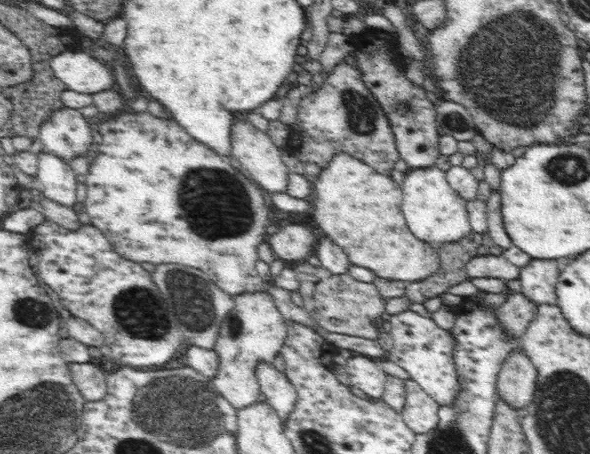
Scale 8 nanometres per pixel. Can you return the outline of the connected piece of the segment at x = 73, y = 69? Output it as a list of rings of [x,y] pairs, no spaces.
[[[72,49],[55,54],[49,59],[50,66],[56,78],[63,82],[63,87],[82,94],[96,94],[101,90],[114,88],[115,79],[110,65],[102,64],[98,59],[94,59],[89,53],[82,49]]]

